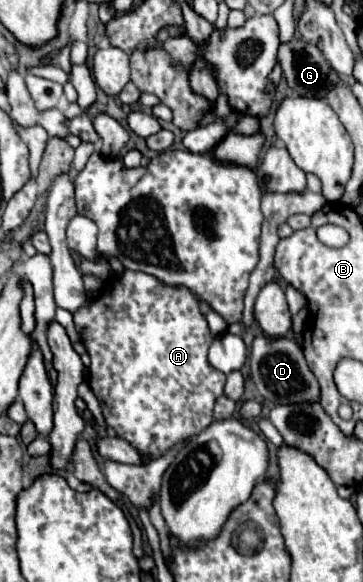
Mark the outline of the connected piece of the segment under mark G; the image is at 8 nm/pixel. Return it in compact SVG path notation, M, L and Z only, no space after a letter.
M294 38L288 44L280 44L278 62L296 96L324 98L338 82L338 74L324 60L322 52L308 42Z

